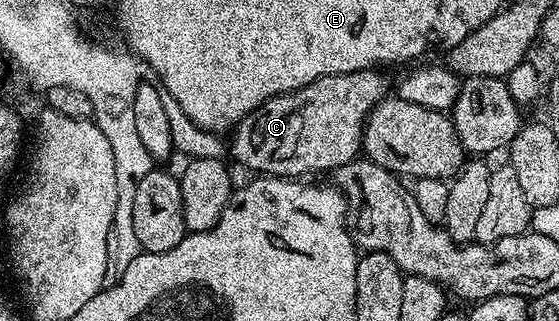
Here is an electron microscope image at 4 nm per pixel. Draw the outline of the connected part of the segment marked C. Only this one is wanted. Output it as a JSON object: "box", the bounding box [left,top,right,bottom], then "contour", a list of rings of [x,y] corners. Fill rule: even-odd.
{"box":[229,69,389,177],"contour":[[[372,69],[369,71],[354,71],[353,73],[345,73],[344,75],[322,75],[320,79],[318,79],[317,81],[313,81],[309,85],[305,85],[301,89],[297,89],[296,91],[290,91],[289,93],[285,93],[284,95],[278,95],[277,97],[273,97],[269,101],[265,101],[264,103],[261,104],[261,106],[259,106],[257,110],[251,112],[250,115],[245,116],[245,118],[242,119],[242,121],[240,121],[239,126],[234,128],[234,130],[230,132],[230,135],[229,135],[230,158],[231,159],[235,158],[236,161],[239,162],[241,166],[248,167],[249,170],[255,171],[251,173],[258,173],[260,176],[263,176],[263,177],[307,177],[307,176],[317,174],[318,171],[327,171],[327,173],[334,173],[337,168],[345,166],[346,163],[352,163],[353,160],[355,160],[355,158],[357,158],[357,156],[360,154],[361,148],[363,146],[363,127],[367,123],[367,118],[369,117],[369,113],[380,103],[381,100],[388,98],[388,95],[389,95],[389,91],[387,91],[387,79],[383,75],[386,75],[386,74],[384,74],[384,72],[379,69]]]}

